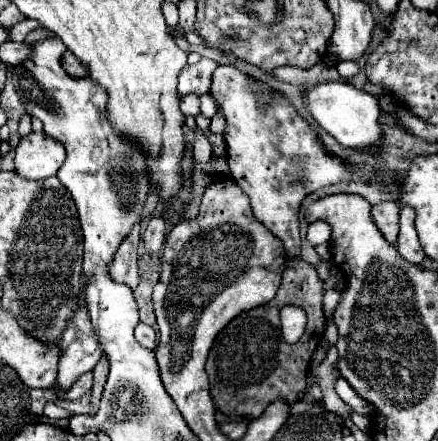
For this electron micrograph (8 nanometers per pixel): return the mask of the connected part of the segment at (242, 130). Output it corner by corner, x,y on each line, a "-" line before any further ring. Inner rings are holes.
221,64
217,66
215,74
213,74
213,82
211,82
211,92
213,98
219,104
219,110
225,114
227,118
227,128
225,128
225,144
227,144
227,164
231,168
231,176
233,180
243,188
243,192
249,196
251,206
253,206
253,216
265,224
283,244
285,244
285,252
287,258
301,258
301,240
299,240
299,220
297,220
297,212
301,206
301,200
309,194
315,192
323,186
329,184
337,184
341,180
351,180
351,170
347,164
343,164
339,158
329,156
315,130
297,114
297,110
291,106
291,102
279,94
273,92
269,106
259,108
257,106
257,92
251,90
251,80
247,78
247,74
243,74
237,66
233,64

